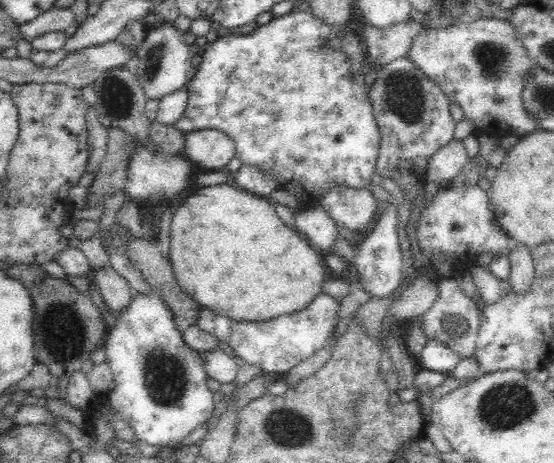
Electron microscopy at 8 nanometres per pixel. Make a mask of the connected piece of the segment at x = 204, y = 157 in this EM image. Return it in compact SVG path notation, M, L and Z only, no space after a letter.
M202 129L186 133L181 154L194 166L223 170L234 158L234 142L222 130Z

